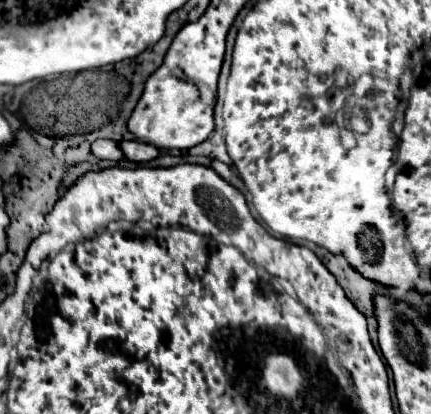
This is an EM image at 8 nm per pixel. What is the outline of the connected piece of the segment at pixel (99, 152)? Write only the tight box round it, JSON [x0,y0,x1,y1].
[91,140,121,160]

